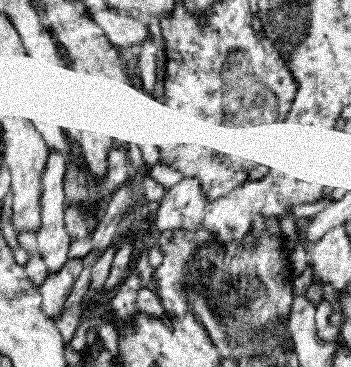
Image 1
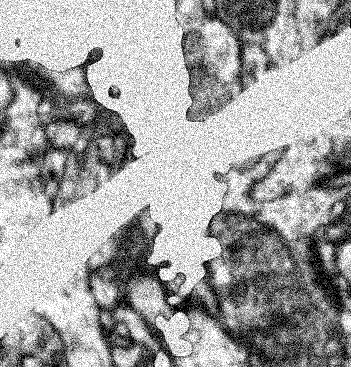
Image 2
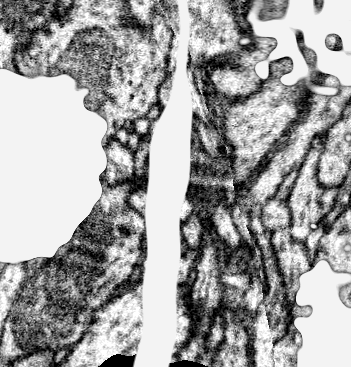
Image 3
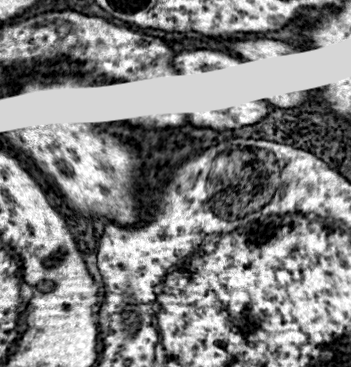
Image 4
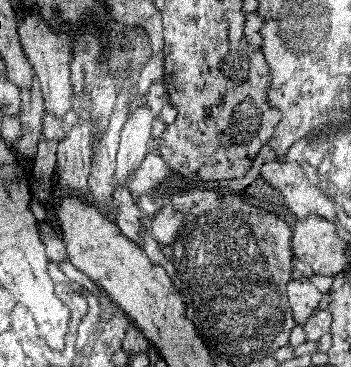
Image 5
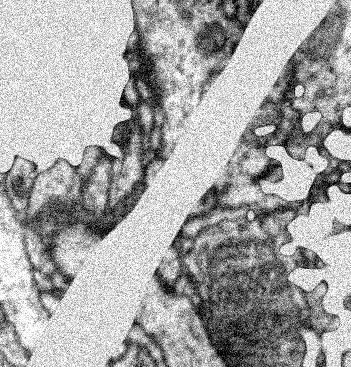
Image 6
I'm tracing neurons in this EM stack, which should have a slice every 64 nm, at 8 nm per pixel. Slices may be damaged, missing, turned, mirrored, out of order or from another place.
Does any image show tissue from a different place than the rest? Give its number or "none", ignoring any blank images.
4

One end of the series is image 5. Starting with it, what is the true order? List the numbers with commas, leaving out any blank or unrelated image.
5, 6, 2, 1, 3

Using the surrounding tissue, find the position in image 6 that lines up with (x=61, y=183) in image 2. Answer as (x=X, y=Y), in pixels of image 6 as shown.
(x=31, y=203)

